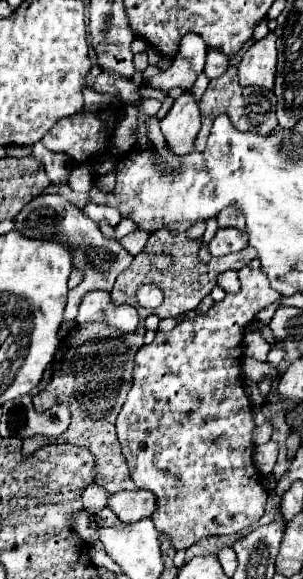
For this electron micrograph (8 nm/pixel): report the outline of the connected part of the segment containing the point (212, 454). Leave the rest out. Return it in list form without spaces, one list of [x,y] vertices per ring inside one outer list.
[[[260,260],[246,264],[238,276],[242,282],[238,294],[226,294],[226,298],[216,302],[206,314],[180,320],[174,330],[158,334],[152,344],[138,350],[132,388],[116,422],[118,442],[132,480],[138,488],[156,494],[158,510],[152,520],[156,530],[164,532],[176,550],[190,548],[206,536],[236,534],[248,528],[262,518],[268,500],[268,492],[262,488],[260,474],[252,460],[254,446],[250,436],[254,430],[254,412],[240,380],[240,364],[246,326],[262,308],[276,302],[280,294],[276,294],[268,278],[264,278]]]

